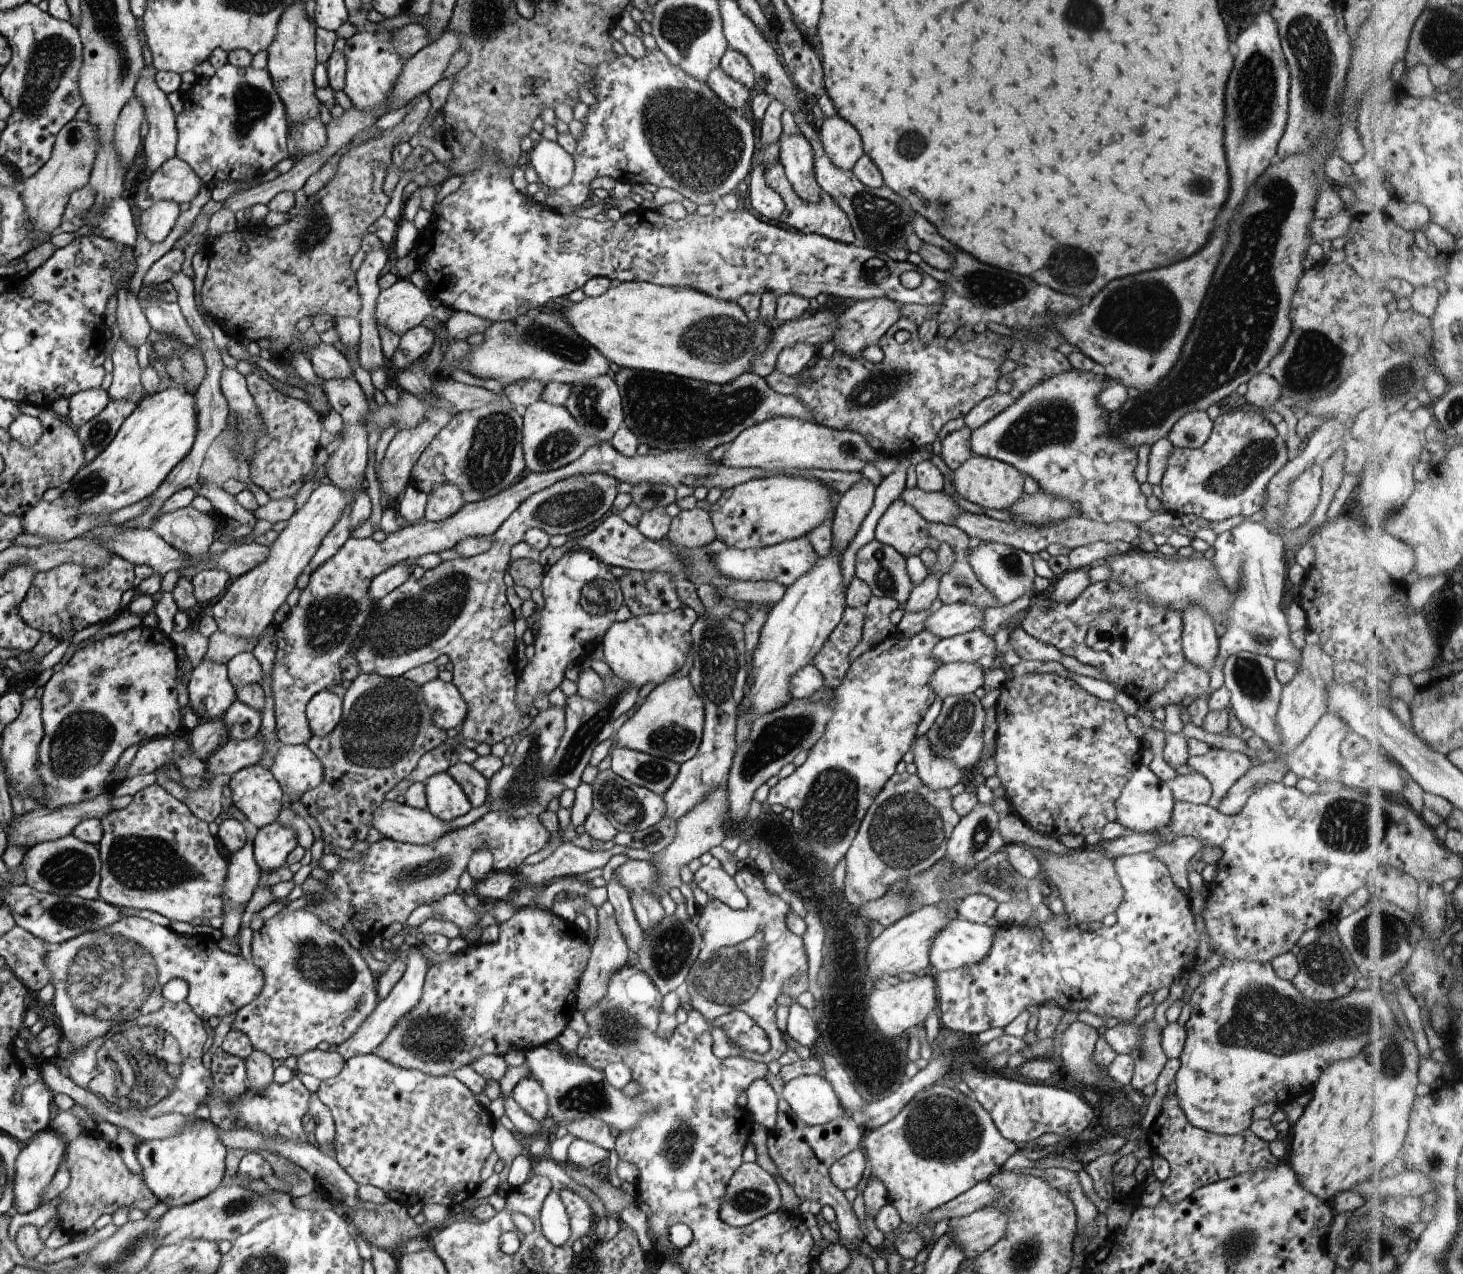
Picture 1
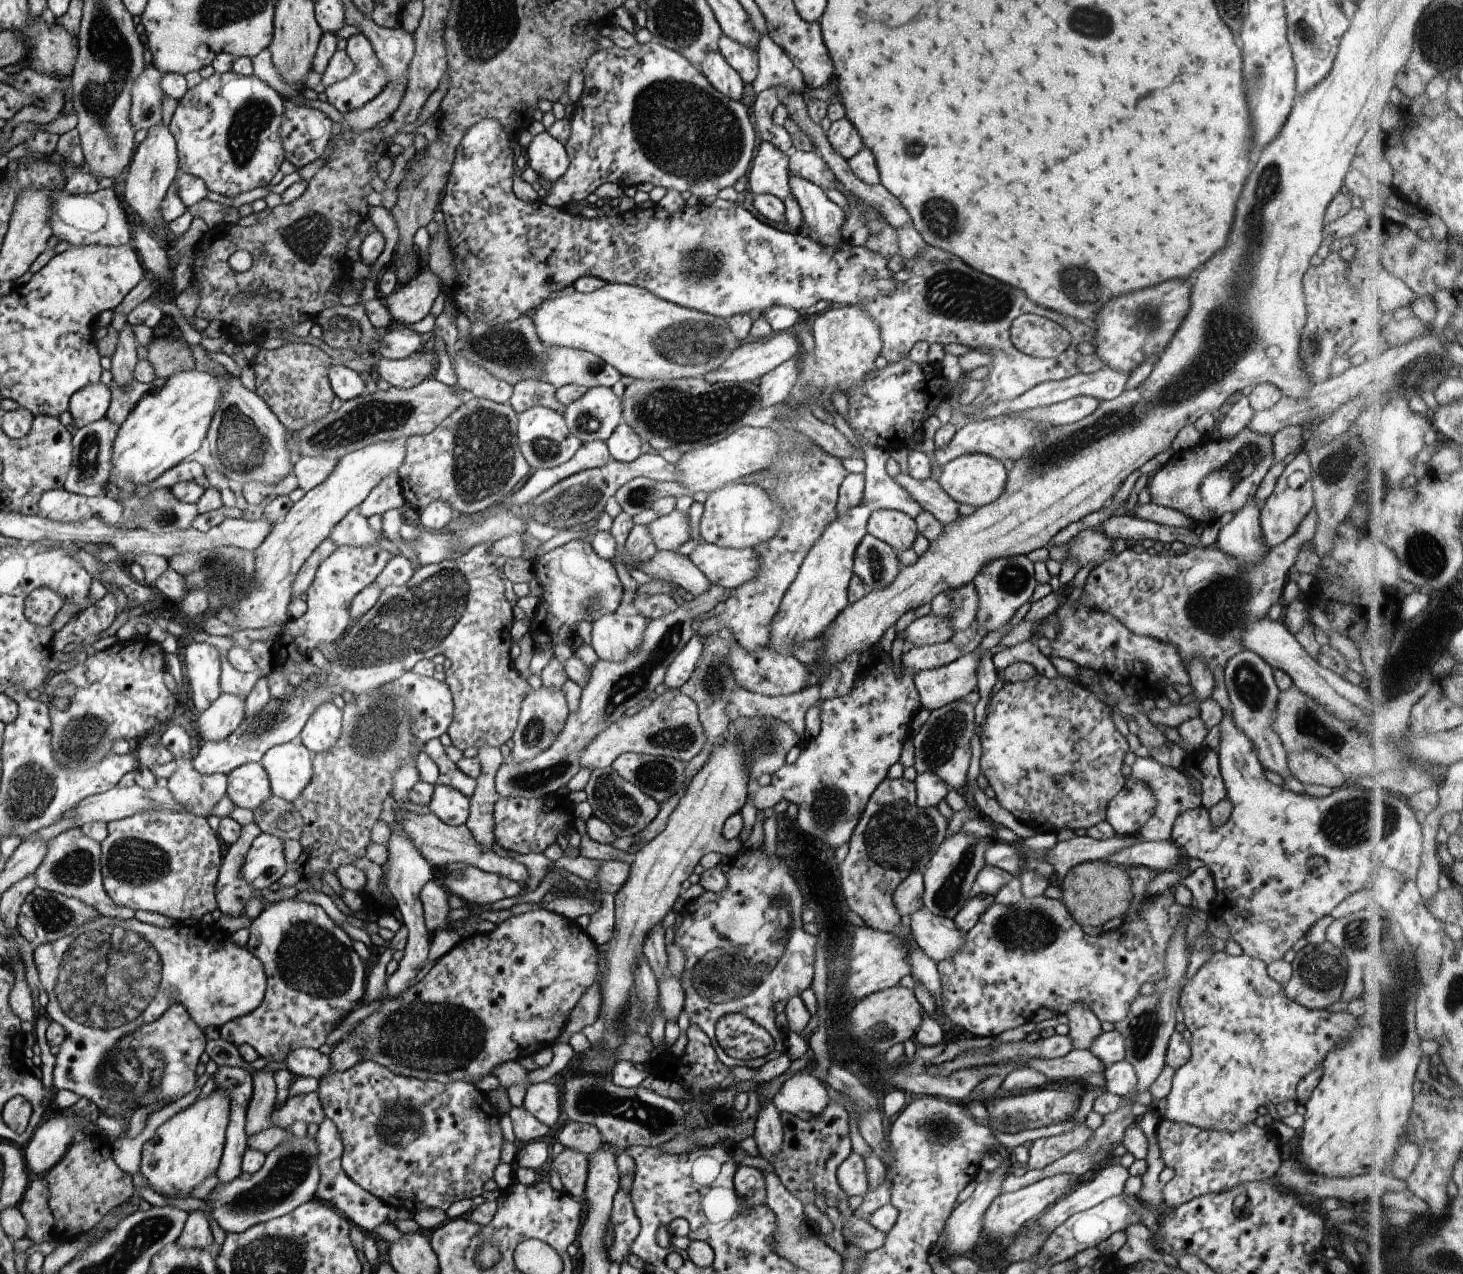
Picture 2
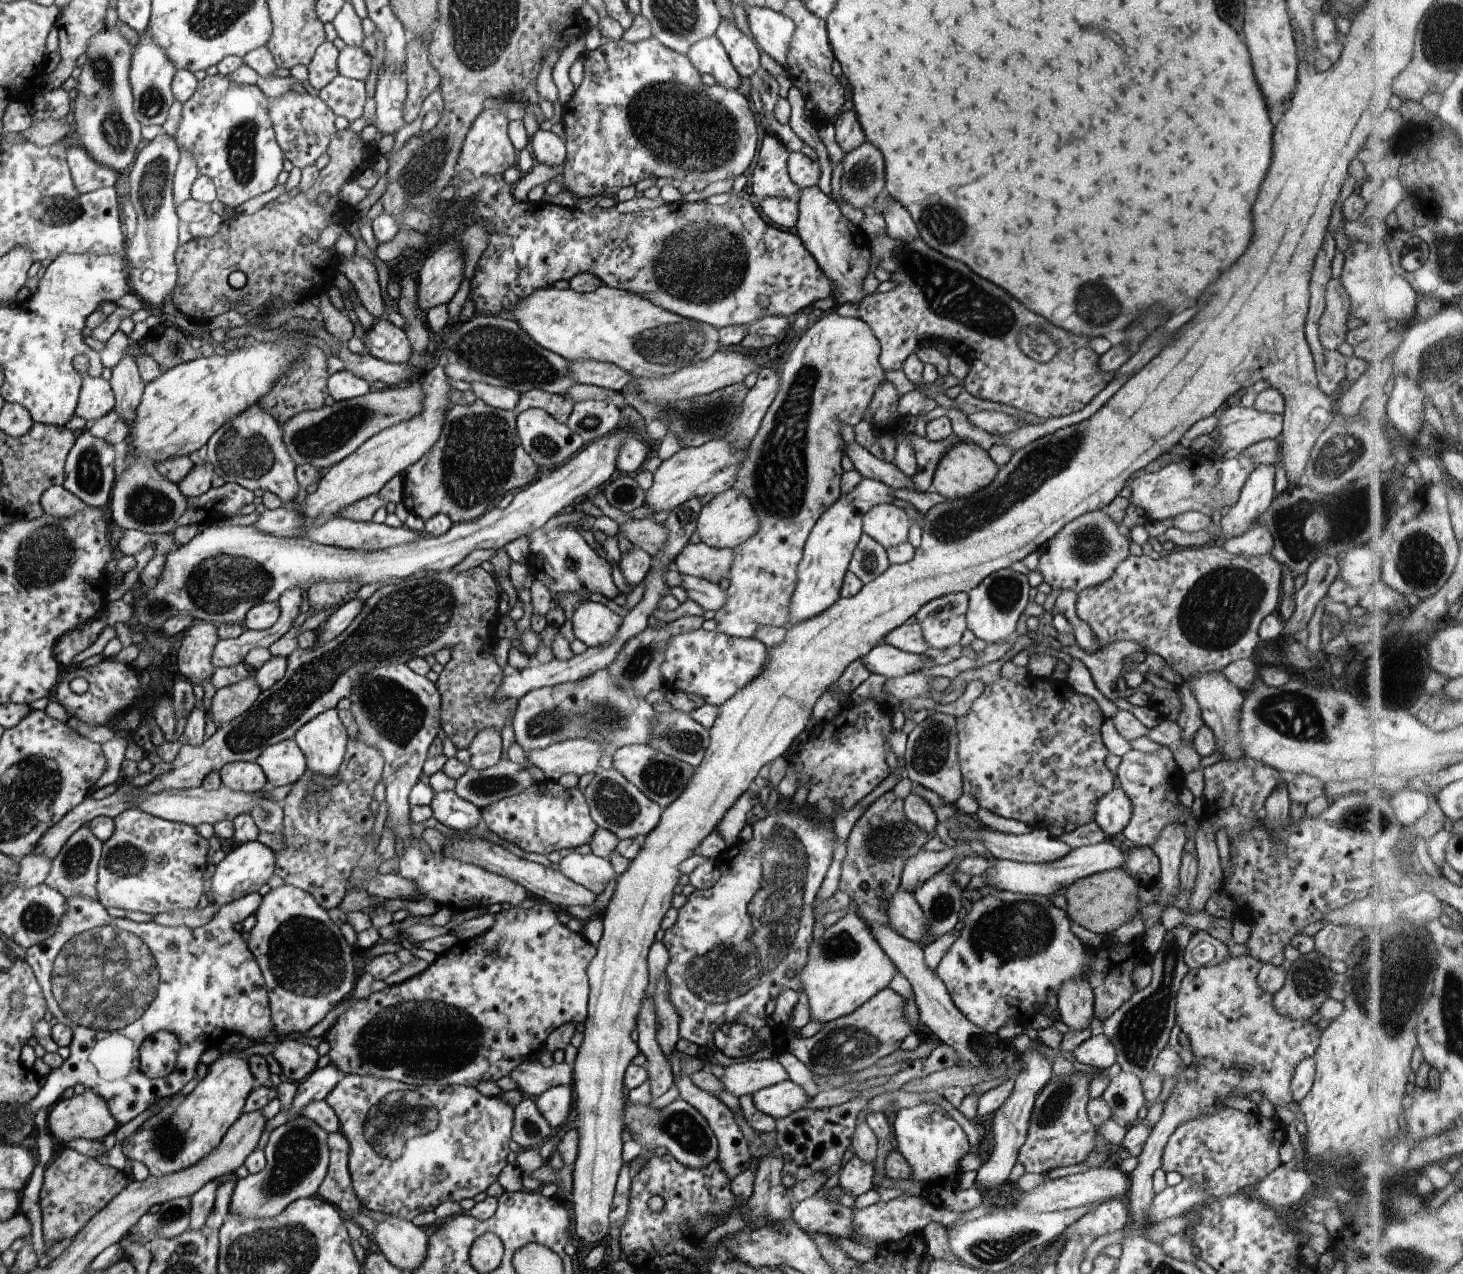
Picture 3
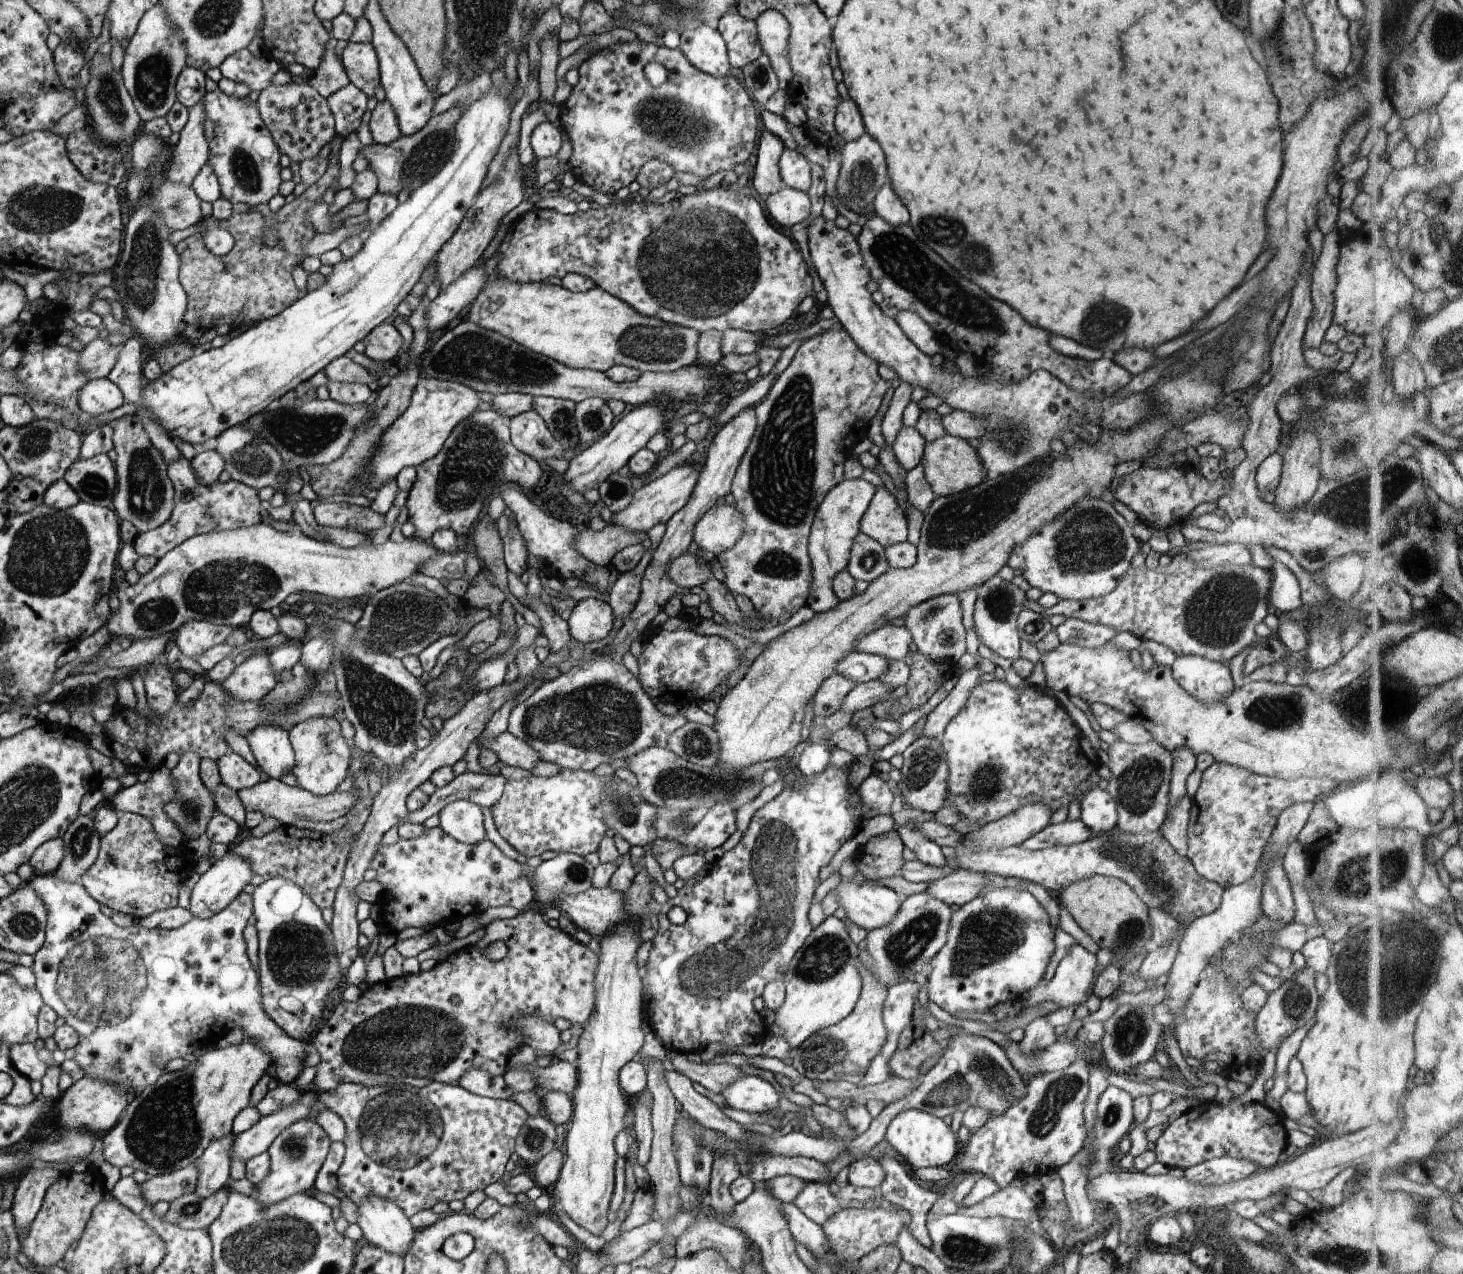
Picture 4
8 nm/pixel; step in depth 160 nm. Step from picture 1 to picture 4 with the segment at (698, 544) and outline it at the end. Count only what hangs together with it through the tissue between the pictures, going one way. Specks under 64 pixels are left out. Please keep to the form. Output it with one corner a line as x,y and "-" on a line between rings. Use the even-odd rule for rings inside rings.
607,524
601,531
592,528
585,529
577,534
575,549
589,561
597,565
611,564
616,552
630,546
641,544
646,534
633,533
620,525

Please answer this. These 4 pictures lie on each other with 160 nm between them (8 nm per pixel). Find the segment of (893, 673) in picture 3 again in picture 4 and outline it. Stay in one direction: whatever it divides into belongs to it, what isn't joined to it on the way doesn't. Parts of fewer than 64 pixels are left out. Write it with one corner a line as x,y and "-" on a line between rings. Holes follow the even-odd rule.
852,651
836,665
835,671
860,684
878,679
889,669
889,664
885,656

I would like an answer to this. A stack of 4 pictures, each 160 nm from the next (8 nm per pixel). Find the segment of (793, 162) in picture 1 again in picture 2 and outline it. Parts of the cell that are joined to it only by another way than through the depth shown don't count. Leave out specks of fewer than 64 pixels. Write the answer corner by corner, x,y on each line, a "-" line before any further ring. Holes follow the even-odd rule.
790,174
790,188
802,212
805,234
824,246
844,246
847,242
842,234
847,221
844,208
834,204
820,186
796,174

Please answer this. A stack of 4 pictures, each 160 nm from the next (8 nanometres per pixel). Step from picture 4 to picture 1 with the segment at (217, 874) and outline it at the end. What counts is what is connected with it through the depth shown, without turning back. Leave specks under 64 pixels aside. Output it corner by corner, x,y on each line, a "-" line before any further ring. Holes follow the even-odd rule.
275,821
258,830
252,844
259,872
272,872
287,867
286,860
298,845
298,840
292,826

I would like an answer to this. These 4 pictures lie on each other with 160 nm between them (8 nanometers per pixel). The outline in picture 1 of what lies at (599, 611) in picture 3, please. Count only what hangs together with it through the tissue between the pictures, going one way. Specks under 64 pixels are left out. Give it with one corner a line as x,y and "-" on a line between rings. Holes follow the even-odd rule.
681,606
666,614
646,614
633,616
625,622
614,622
608,626
606,634
598,644
602,646
605,663
625,682
638,688
645,684
662,684
678,668
686,664
686,656
691,650
686,634
698,620
698,614
688,606

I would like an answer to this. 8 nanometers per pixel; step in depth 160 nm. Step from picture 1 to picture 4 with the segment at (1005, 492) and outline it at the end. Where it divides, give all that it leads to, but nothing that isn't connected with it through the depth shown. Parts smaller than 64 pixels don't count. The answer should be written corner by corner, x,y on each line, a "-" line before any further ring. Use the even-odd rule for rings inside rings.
948,434
936,439
934,442
925,443
921,463
925,470
926,480
935,494
940,496
949,497
967,491
988,479
987,470
977,450
968,445
966,439

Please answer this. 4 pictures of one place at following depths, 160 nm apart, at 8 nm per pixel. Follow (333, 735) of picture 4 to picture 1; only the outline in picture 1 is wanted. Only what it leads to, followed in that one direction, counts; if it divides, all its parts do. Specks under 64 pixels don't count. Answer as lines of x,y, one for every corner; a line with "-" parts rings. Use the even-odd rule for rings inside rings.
322,690
311,699
306,714
310,720
311,733
318,738
326,738
343,721
342,700
334,690

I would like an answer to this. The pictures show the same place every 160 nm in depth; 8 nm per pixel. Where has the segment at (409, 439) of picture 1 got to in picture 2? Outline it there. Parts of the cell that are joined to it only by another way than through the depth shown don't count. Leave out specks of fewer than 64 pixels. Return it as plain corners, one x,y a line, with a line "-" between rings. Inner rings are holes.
392,473
372,490
367,501
363,501
357,509
364,518
370,519
373,515
384,515
388,510
399,509
404,504
399,474

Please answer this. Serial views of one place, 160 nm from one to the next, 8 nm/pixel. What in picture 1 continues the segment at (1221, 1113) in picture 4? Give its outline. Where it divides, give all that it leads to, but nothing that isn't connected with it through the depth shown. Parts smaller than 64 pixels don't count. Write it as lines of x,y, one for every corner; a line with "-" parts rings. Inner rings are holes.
1176,1093
1162,1101
1159,1114
1146,1130
1145,1137
1152,1153
1166,1159
1170,1165
1170,1176
1163,1182
1163,1196
1171,1206
1177,1206
1207,1184
1247,1173
1250,1169
1271,1169
1280,1164
1270,1153
1269,1142
1258,1138
1249,1128
1235,1135
1209,1133
1190,1124
1180,1108

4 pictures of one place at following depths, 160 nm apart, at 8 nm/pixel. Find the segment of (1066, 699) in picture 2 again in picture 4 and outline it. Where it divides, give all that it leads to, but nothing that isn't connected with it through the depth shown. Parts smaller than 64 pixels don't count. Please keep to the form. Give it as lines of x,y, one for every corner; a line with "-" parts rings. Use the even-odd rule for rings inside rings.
998,679
978,683
970,693
965,705
948,721
943,735
940,738
943,751
945,752
946,762
949,764
949,779
947,786
949,795
945,806
954,804
954,806
956,806
962,813
961,819
966,818
966,820
969,820
971,823
978,826
997,821
998,819
1017,811
1020,807
1036,802
1046,802
1052,810
1058,810
1059,808
1064,807
1068,800
1071,800
1072,796
1079,794
1081,804
1081,800
1086,791
1092,791
1104,786
1100,776
1096,773
1097,768
1101,764
1098,757
1098,749
1094,747
1092,743
1090,743
1088,737
1082,733
1082,729
1080,729
1077,723
1072,720
1064,705
1057,701
1056,698
1044,694
1042,689
1030,686
1025,681
1022,683
1024,687
1017,688
1010,686
1006,681

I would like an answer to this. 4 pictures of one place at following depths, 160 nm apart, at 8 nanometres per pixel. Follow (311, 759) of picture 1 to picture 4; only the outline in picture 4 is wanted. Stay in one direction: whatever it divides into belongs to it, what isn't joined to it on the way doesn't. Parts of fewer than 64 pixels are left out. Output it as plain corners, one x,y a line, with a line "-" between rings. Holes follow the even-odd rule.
262,724
252,730
246,738
257,765
260,766
260,771
268,774
270,779
282,778
295,769
298,759
295,757
295,749
291,745
290,734
286,730
278,729
276,725

